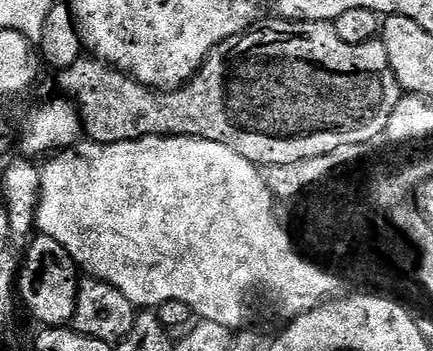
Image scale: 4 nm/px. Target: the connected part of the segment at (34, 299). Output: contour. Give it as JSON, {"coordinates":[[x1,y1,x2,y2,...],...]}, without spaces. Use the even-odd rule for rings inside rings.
{"coordinates":[[36,235,27,242,28,250,22,253,22,264,18,269,18,301,28,308,28,313,41,326,49,329,62,329,71,326,74,307,82,280,82,270,76,260,57,243,43,235]]}

